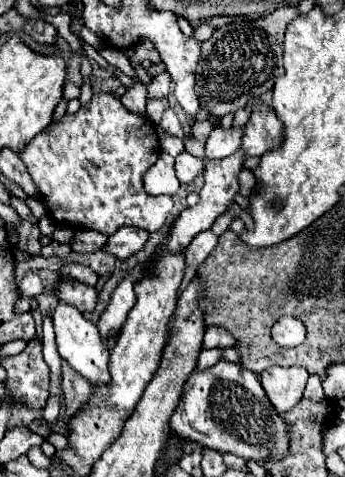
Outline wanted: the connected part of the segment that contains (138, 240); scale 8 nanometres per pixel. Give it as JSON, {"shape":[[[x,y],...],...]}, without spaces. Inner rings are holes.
{"shape":[[[121,227],[113,235],[107,237],[107,243],[101,247],[107,255],[113,255],[115,259],[129,259],[137,251],[143,249],[145,241],[149,239],[149,233],[137,227]]]}

